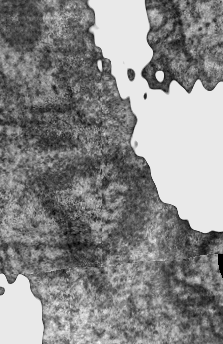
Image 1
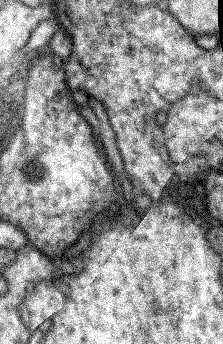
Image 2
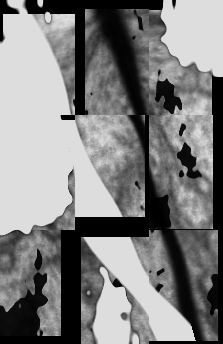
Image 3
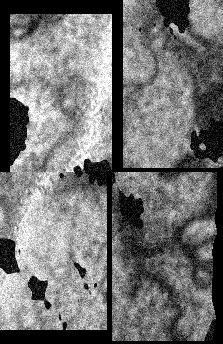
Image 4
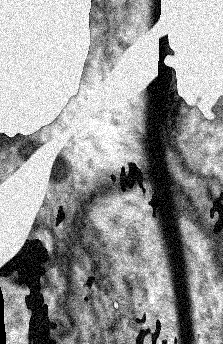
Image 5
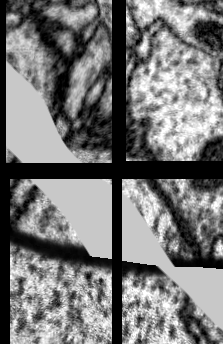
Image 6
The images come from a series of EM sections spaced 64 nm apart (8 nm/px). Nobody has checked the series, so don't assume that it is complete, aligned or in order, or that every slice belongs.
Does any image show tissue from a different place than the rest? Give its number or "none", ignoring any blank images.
1

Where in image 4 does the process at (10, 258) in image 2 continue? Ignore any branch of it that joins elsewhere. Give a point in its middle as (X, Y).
(207, 252)

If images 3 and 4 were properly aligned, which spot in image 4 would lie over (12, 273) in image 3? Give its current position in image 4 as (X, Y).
(193, 290)

